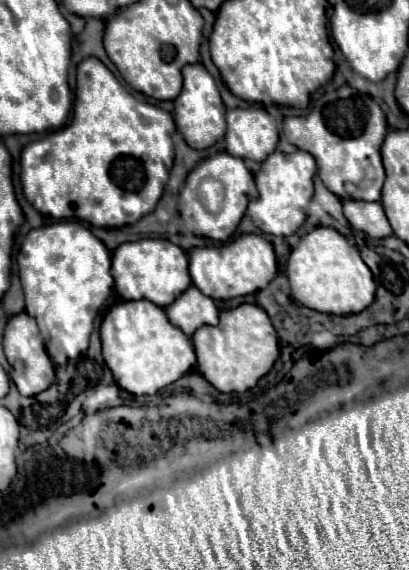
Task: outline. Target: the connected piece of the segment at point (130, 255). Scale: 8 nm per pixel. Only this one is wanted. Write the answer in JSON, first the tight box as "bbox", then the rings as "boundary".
{"bbox":[111,240,191,308],"boundary":[[[139,240],[139,242],[125,242],[113,252],[113,266],[111,274],[115,278],[115,290],[123,300],[151,300],[157,306],[167,308],[187,286],[191,286],[189,276],[189,256],[179,246],[171,244],[169,240]]]}

